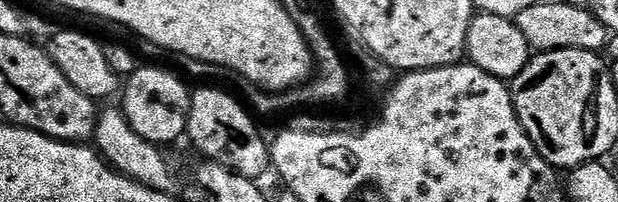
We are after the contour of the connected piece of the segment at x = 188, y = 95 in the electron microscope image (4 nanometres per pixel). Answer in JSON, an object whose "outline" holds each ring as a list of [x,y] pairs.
{"outline":[[[144,67],[131,76],[132,81],[124,91],[122,110],[125,119],[138,137],[147,143],[165,145],[183,136],[188,130],[188,114],[192,105],[193,92],[176,75],[160,67]]]}

